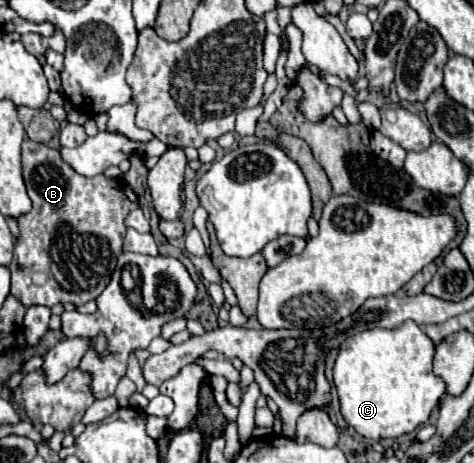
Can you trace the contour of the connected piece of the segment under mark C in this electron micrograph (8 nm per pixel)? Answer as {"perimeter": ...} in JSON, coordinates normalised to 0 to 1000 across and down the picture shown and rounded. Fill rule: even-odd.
{"perimeter":[[[852,693],[835,711],[776,711],[743,724],[730,732],[705,784],[705,832],[717,857],[717,888],[726,909],[751,927],[772,948],[802,948],[802,944],[844,944],[869,935],[882,918],[899,914],[911,883],[924,879],[928,853],[941,844],[941,827],[916,810],[911,801],[911,771],[916,771],[916,741],[903,724],[873,698]]]}

